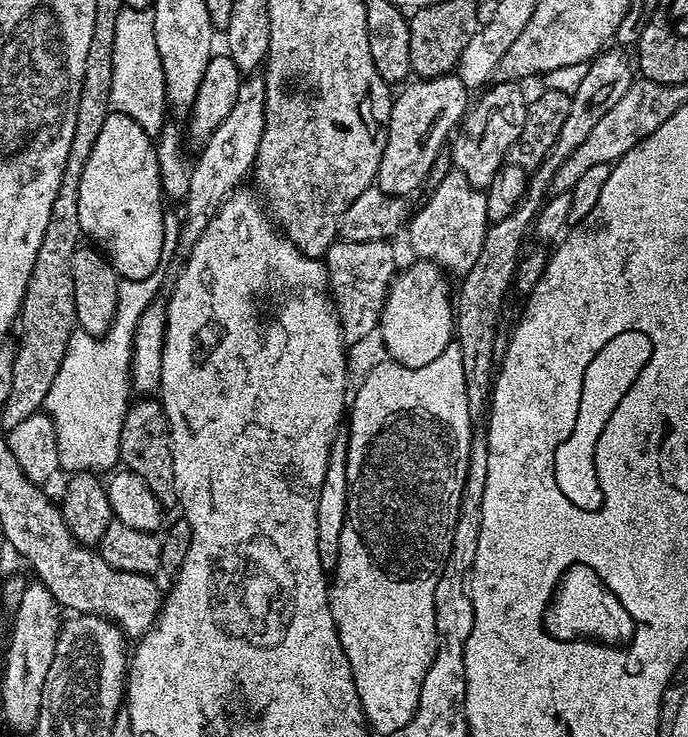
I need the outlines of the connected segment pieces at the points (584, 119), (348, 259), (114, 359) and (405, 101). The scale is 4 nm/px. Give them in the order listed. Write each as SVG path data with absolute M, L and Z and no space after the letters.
M620 48L601 51L596 59L589 61L587 72L581 85L572 96L571 108L566 116L565 125L555 140L554 146L548 151L546 158L528 177L527 190L524 191L518 206L502 220L493 221L484 238L482 251L471 270L463 275L462 288L458 290L456 302L456 343L462 352L462 370L467 388L467 410L474 426L481 425L487 417L490 406L491 390L494 383L496 357L494 344L499 339L498 318L502 312L502 302L508 290L513 287L513 276L517 262L522 254L522 240L535 223L542 205L546 202L558 168L582 144L583 139L593 130L595 123L602 118L605 111L614 106L626 94L634 79L632 66Z
M338 238L322 257L328 269L328 290L340 316L340 331L345 341L364 340L380 326L380 315L386 306L388 291L396 277L396 252L386 240L378 242L350 242Z
M159 271L146 279L121 279L118 309L107 334L94 337L79 330L72 333L66 357L43 407L55 422L58 460L65 473L93 471L100 469L98 466L110 470L119 463L121 430L132 395L133 332L137 329L138 318L157 301L162 277Z
M449 74L429 80L413 79L399 91L392 102L386 150L382 150L382 162L378 162L375 187L391 196L408 198L411 192L423 186L424 179L427 181L431 177L434 162L445 151L450 137L470 107L470 89L456 75Z

